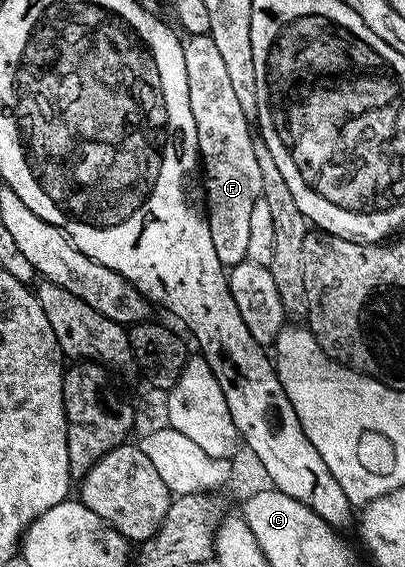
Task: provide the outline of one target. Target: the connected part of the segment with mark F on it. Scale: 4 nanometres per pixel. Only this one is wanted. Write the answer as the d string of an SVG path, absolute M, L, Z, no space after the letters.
M209 35L187 36L182 50L184 51L184 71L188 71L188 103L196 119L198 155L200 169L204 174L208 227L212 231L212 243L216 247L216 255L220 258L220 263L224 267L233 267L246 260L252 207L256 207L256 203L262 196L261 173L253 151L255 134L252 132L252 123L247 120L244 110L240 107L240 99L236 99L236 94L232 92L228 70L224 68L224 58L216 48L216 43L212 43Z

